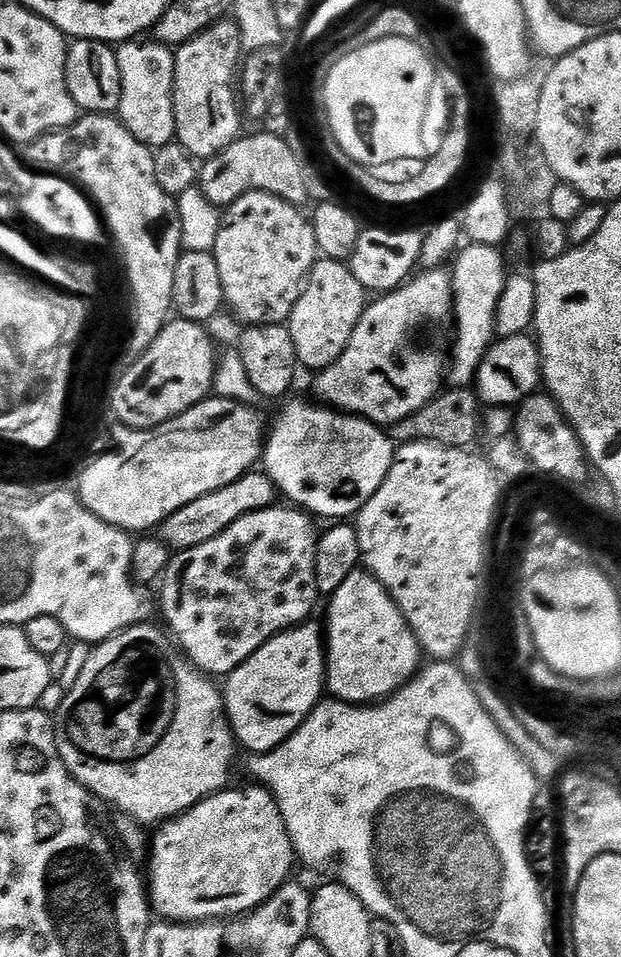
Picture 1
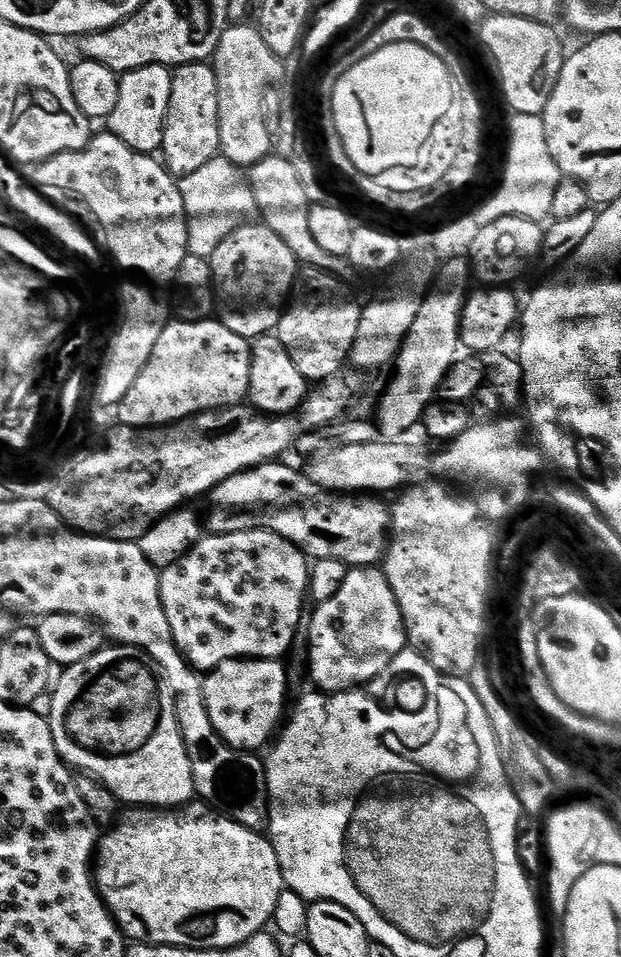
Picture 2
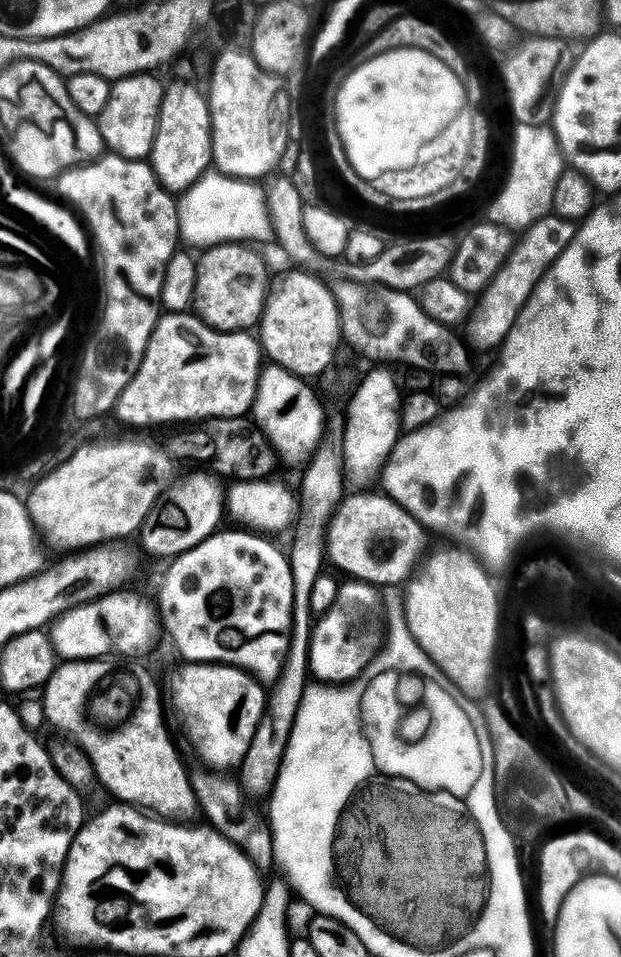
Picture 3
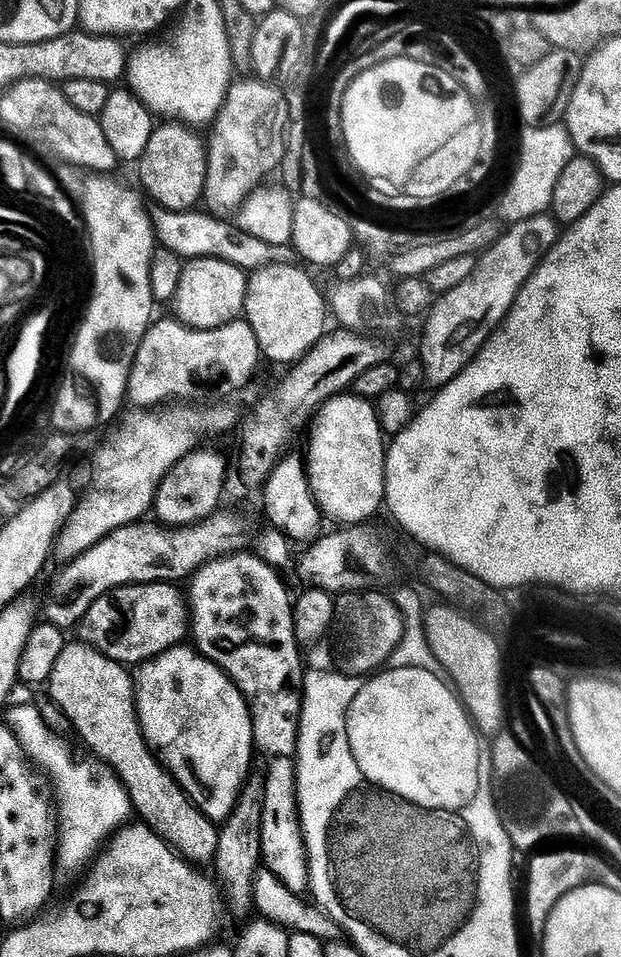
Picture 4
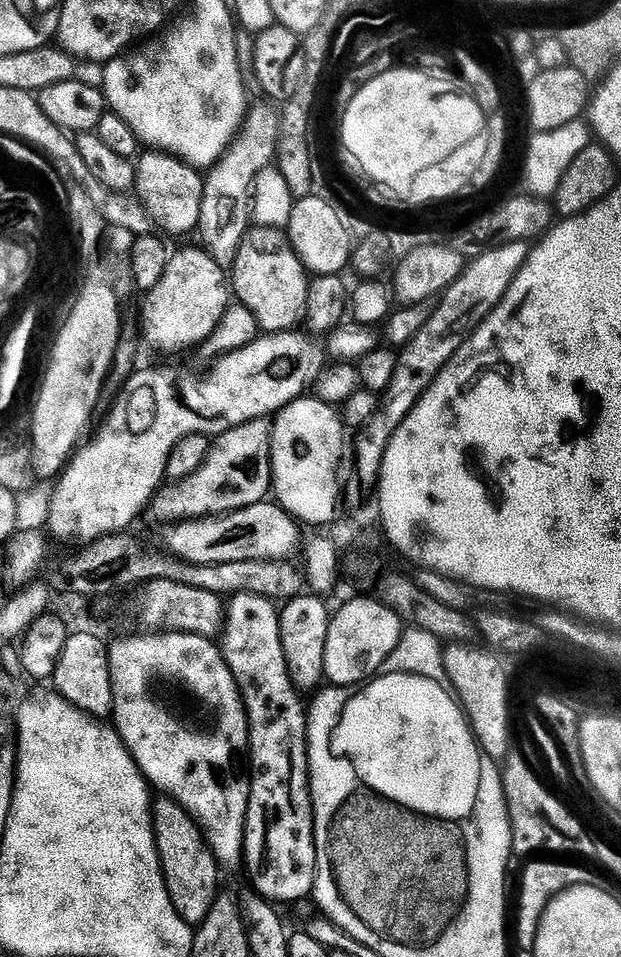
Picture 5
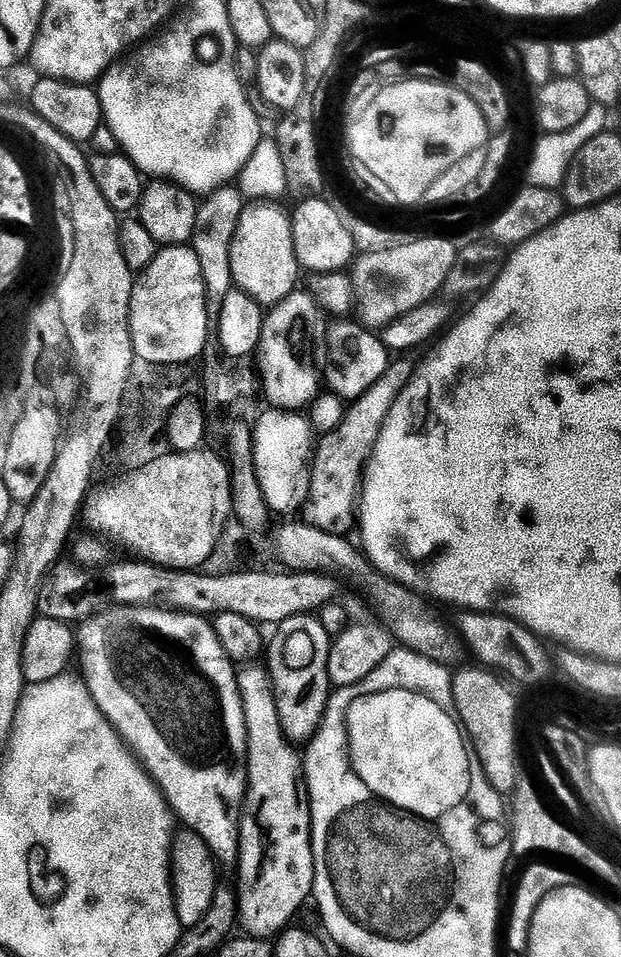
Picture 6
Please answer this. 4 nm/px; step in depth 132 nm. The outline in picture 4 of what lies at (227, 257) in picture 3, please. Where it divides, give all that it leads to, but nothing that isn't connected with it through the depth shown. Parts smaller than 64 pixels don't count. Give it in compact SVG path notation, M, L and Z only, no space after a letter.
M214 257L189 259L182 270L182 280L178 282L178 290L170 301L170 307L176 311L173 313L180 323L205 332L244 316L247 289L248 276L238 266Z

